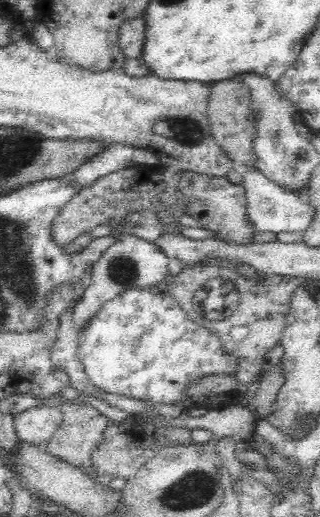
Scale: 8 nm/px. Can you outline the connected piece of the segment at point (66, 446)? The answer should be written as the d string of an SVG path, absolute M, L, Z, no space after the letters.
M63 401L59 403L59 406L61 411L63 411L63 423L44 444L44 449L51 456L75 468L80 468L83 471L86 470L86 472L95 470L95 465L93 465L95 452L103 444L105 431L109 426L109 418L91 405L77 403L75 401Z

